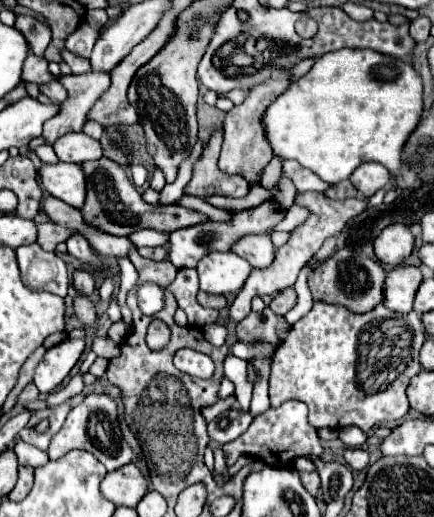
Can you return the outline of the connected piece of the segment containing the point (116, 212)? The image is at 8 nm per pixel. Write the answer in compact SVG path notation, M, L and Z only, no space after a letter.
M100 157L96 161L82 163L82 171L86 175L86 201L82 207L82 215L98 229L108 231L112 235L130 235L138 229L156 229L156 231L174 231L190 225L202 223L206 217L202 213L176 207L176 205L150 205L142 199L142 195L130 183L126 171L112 159Z

